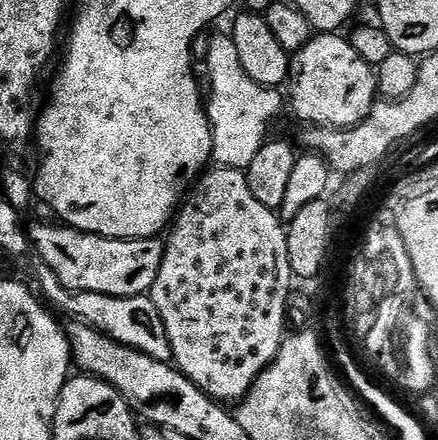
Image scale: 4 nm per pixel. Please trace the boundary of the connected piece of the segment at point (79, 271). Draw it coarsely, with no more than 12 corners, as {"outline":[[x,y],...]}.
{"outline":[[38,221],[37,260],[77,293],[149,294],[166,246]]}

